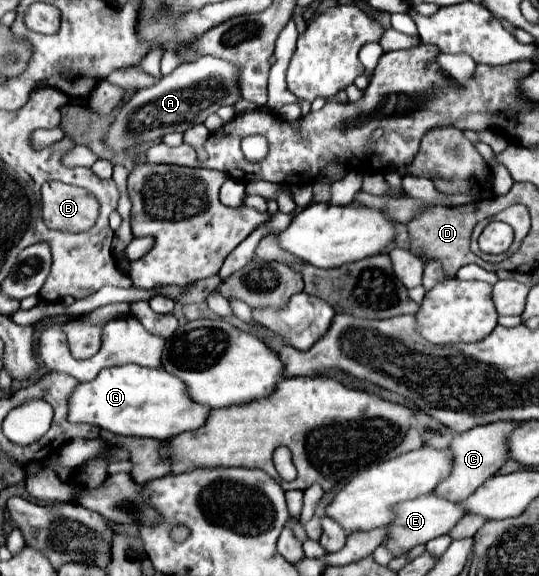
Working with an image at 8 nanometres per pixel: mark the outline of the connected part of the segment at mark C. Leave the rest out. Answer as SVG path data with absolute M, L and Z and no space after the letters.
M497 421L489 425L481 425L475 429L469 429L461 435L455 435L449 443L449 451L453 455L453 469L447 479L443 479L435 487L435 495L447 499L447 501L461 501L469 497L483 481L487 481L491 475L499 471L499 467L507 459L507 447L505 447L505 435L517 425L517 421Z

